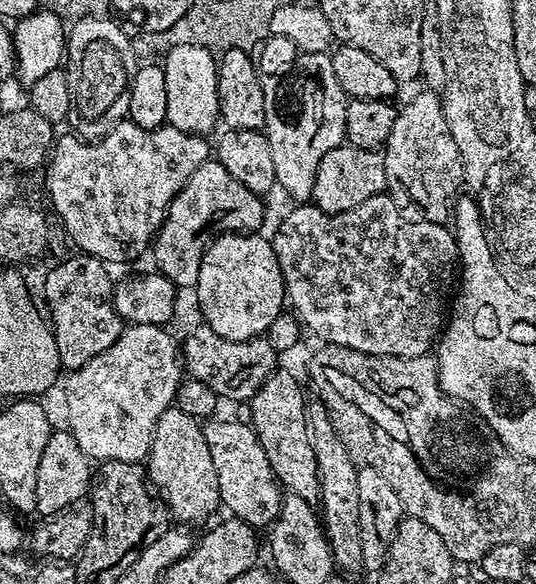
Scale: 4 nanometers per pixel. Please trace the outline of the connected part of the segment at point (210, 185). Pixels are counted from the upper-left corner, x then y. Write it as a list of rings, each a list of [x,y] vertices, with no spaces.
[[[216,159],[204,161],[187,179],[187,183],[175,195],[165,214],[165,221],[153,239],[151,254],[157,260],[156,272],[163,274],[178,290],[192,290],[199,279],[199,263],[207,244],[205,232],[212,221],[233,221],[232,230],[236,233],[252,233],[260,230],[265,221],[265,205],[262,194],[247,191],[239,179],[234,179]]]

